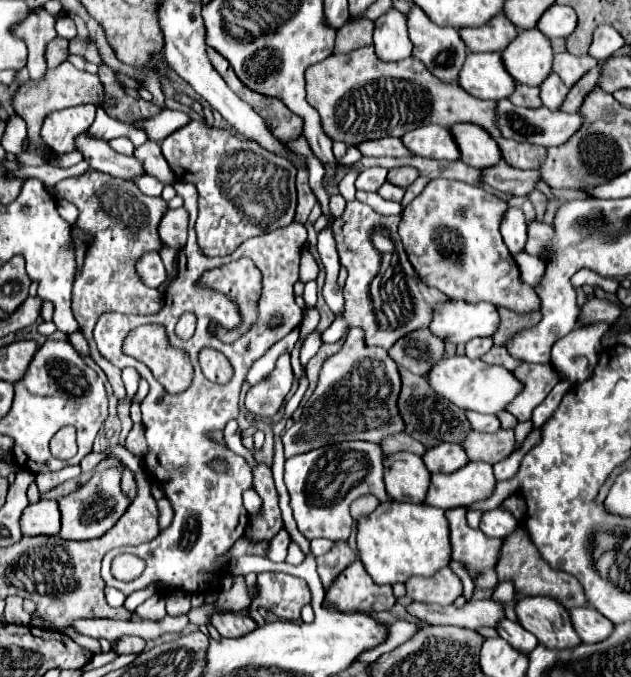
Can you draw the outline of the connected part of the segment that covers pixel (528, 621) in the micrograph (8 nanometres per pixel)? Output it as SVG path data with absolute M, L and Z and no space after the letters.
M526 596L516 602L518 622L546 648L574 648L580 644L568 610L550 596Z

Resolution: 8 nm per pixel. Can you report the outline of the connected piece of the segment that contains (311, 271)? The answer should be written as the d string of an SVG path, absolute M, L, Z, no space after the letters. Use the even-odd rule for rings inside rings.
M304 250L302 260L300 260L300 282L306 284L308 280L316 280L316 276L318 276L318 264L312 258L312 254Z

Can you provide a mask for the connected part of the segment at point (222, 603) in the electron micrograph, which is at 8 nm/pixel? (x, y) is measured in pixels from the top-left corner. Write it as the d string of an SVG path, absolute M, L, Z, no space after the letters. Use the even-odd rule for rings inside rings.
M234 576L234 584L230 590L222 590L214 602L216 612L240 612L250 606L250 598L246 592L244 576Z

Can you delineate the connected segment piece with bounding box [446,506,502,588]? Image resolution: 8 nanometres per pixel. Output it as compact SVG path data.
M462 506L446 510L446 520L450 528L452 558L464 562L470 570L480 574L480 580L476 580L478 588L496 588L496 562L502 540L486 538L480 530L468 528L466 508Z

